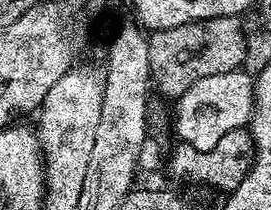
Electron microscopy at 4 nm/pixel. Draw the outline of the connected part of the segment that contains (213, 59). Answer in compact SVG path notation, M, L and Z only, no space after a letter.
M237 16L210 17L186 25L174 25L174 29L154 31L148 35L150 63L148 74L153 88L164 95L179 97L194 81L202 77L214 77L214 73L226 73L244 66L246 57L246 27Z

